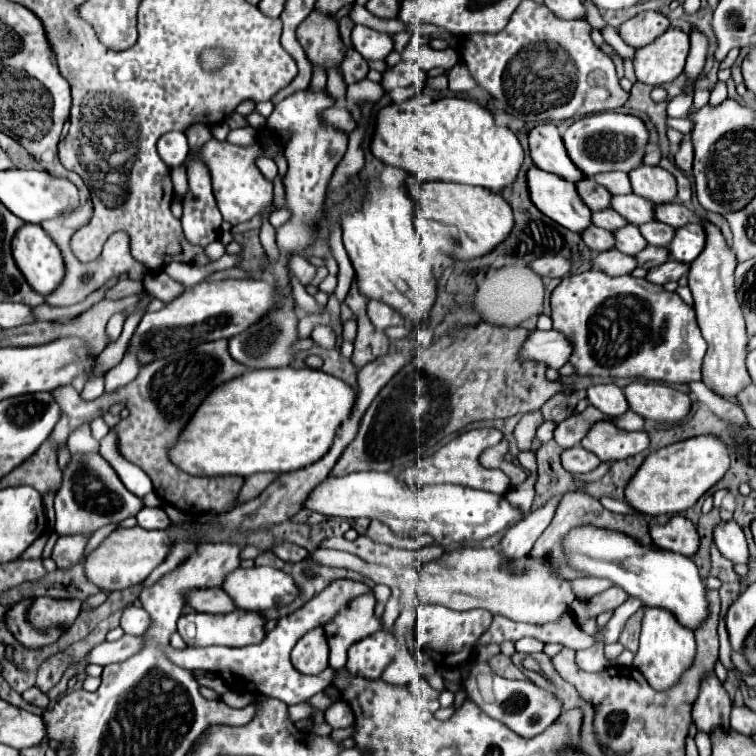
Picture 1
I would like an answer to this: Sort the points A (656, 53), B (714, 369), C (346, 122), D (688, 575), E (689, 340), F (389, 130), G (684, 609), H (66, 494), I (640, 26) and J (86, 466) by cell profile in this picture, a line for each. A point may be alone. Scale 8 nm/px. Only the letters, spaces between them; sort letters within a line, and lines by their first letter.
A
B
C
D G
E
F
H J
I

